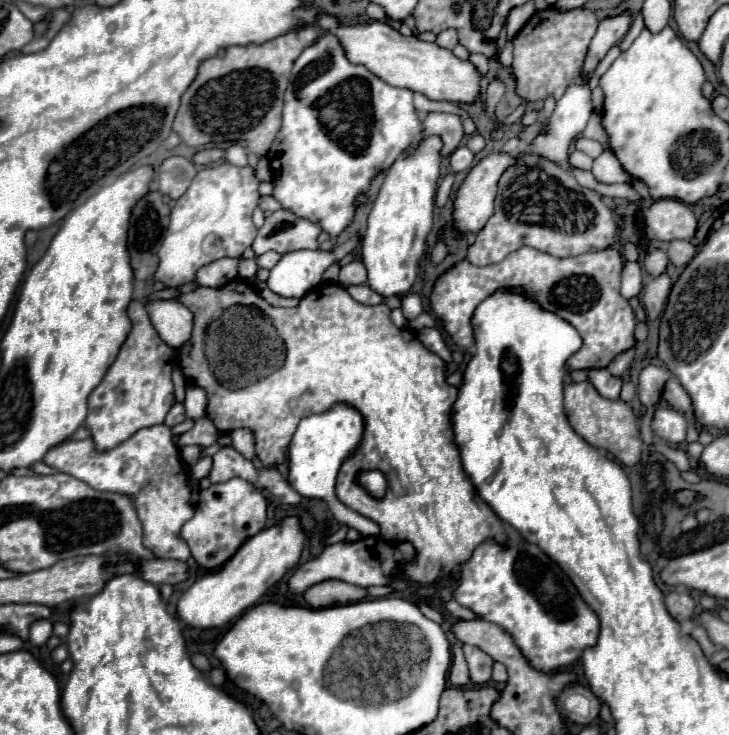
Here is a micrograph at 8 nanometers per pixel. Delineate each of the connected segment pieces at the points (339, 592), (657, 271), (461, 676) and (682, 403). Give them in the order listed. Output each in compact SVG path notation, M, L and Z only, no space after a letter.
M325 580L321 584L311 586L305 592L305 600L311 604L311 608L349 604L349 602L359 602L365 598L367 598L367 588L347 584L343 580Z
M653 250L647 254L645 258L645 270L655 278L655 276L661 276L665 270L667 270L667 264L669 264L669 258L663 250Z
M461 644L453 646L453 666L451 666L451 672L449 672L449 682L457 688L469 684L469 668L467 668L467 660L463 656Z
M673 376L667 380L667 384L663 388L663 398L667 400L669 406L673 406L679 412L691 412L693 410L689 394L685 392L685 388Z

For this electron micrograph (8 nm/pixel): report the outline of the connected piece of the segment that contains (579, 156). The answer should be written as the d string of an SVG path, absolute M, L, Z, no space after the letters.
M575 150L571 156L569 156L569 164L577 170L591 170L591 164L593 164L593 158L589 158L587 154Z

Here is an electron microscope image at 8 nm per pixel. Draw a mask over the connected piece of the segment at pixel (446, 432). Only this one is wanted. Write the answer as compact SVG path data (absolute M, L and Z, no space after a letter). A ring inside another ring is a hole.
M243 278L231 280L221 288L199 288L191 294L181 294L179 302L195 314L193 336L177 350L179 356L189 356L189 360L179 360L183 374L207 390L207 416L213 420L217 430L253 430L255 456L265 468L275 468L285 462L289 442L301 418L321 414L335 404L349 404L359 410L365 430L359 448L339 470L337 498L351 510L377 522L385 540L409 540L415 546L417 560L405 566L405 580L421 584L431 584L437 578L459 580L463 564L471 558L479 544L487 538L503 546L507 544L503 522L479 498L477 490L463 474L449 422L457 388L449 386L445 380L445 362L435 352L427 350L415 334L411 336L409 328L397 328L391 322L391 308L387 304L359 304L343 286L325 282L303 296L295 308L275 308L267 304ZM365 468L385 472L389 484L385 500L373 500L355 482L355 472Z

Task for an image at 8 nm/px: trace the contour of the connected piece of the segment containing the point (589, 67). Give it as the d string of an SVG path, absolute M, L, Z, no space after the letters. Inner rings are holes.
M625 10L617 16L607 16L605 20L601 20L601 24L597 28L597 34L591 40L589 54L587 54L587 60L585 60L585 66L583 66L587 78L591 78L593 70L597 68L601 58L607 54L607 50L623 40L623 36L627 34L631 22L633 22L633 18L631 18L629 10Z

